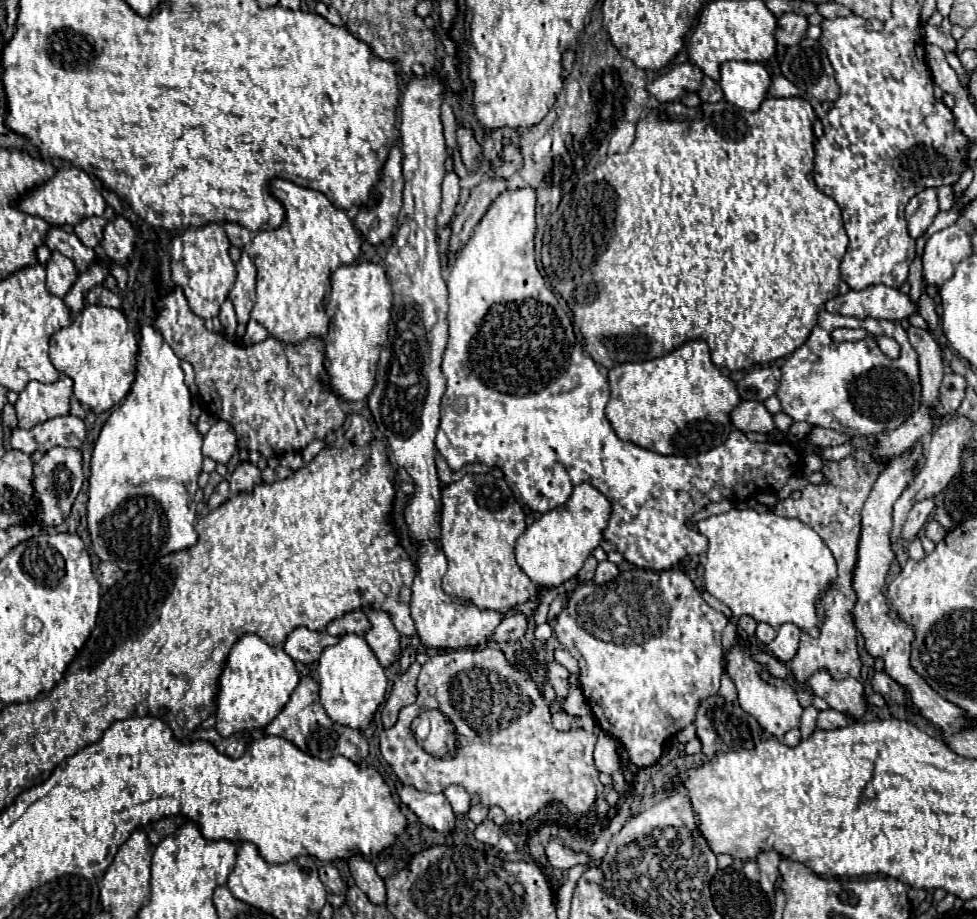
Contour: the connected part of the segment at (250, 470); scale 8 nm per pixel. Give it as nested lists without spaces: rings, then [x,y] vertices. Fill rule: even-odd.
[[[248,461],[240,463],[230,477],[230,489],[234,493],[252,493],[252,489],[260,483],[262,483],[260,469]]]

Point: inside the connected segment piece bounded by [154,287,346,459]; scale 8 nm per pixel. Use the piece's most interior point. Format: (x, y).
(274, 394)

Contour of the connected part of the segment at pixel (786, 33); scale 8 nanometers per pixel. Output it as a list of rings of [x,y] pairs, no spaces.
[[[784,13],[776,23],[776,43],[778,45],[796,45],[808,29],[808,21],[804,15]]]

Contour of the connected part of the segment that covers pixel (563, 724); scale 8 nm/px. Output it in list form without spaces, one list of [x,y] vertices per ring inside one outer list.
[[[554,711],[552,713],[552,725],[558,729],[558,731],[568,731],[572,727],[572,715],[564,713],[564,711]]]

